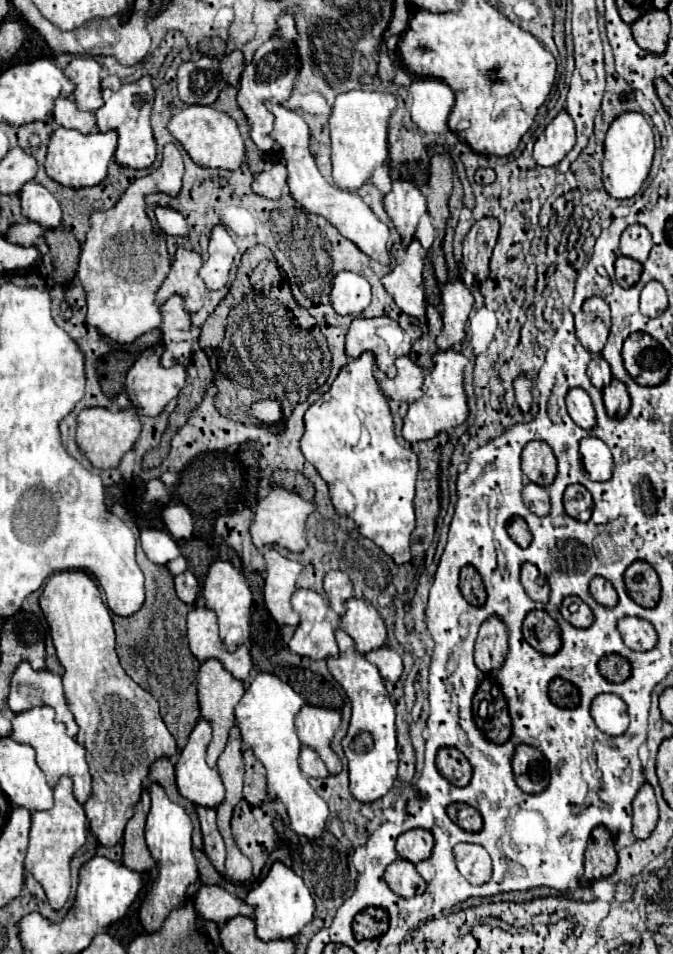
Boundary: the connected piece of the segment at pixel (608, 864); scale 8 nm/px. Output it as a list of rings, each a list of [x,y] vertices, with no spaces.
[[[596,826],[592,830],[592,838],[586,848],[586,864],[584,874],[588,880],[608,878],[616,868],[616,850],[614,850],[614,838],[608,828]]]

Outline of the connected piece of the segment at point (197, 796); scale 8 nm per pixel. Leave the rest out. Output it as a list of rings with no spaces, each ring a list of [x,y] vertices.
[[[198,720],[194,730],[190,732],[188,744],[182,748],[182,754],[176,762],[176,784],[178,784],[180,794],[188,798],[190,802],[198,806],[206,806],[206,808],[216,808],[224,800],[224,784],[220,780],[218,770],[212,770],[206,764],[206,746],[210,744],[210,740],[212,740],[210,724],[206,720]]]

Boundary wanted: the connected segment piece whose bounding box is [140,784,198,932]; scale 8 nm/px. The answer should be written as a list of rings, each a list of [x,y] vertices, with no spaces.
[[[150,784],[148,794],[152,798],[152,808],[150,808],[148,820],[146,820],[146,844],[148,844],[152,858],[156,860],[158,880],[154,882],[154,886],[150,890],[150,898],[146,896],[148,904],[140,906],[140,920],[142,920],[142,926],[146,928],[146,932],[158,932],[162,928],[162,922],[166,920],[166,916],[182,904],[188,886],[198,880],[198,870],[196,870],[196,860],[192,856],[190,816],[184,812],[182,806],[174,804],[166,796],[166,792],[160,784]]]

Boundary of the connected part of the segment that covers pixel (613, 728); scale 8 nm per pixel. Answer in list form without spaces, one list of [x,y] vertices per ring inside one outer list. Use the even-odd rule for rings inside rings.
[[[598,694],[592,700],[590,714],[596,726],[608,736],[620,736],[628,728],[628,708],[616,694]]]

